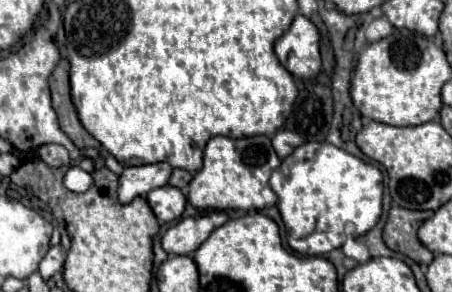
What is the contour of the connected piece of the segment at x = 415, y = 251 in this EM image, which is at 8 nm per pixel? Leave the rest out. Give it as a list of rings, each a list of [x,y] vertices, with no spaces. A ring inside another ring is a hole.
[[[392,207],[382,231],[386,247],[410,257],[418,265],[428,265],[434,255],[418,241],[416,231],[430,215],[432,211],[410,211],[404,207]]]

